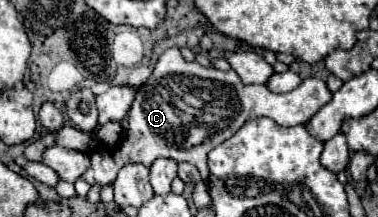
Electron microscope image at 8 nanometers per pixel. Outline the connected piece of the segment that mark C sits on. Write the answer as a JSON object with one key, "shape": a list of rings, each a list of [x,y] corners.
{"shape":[[[168,48],[158,58],[152,76],[136,92],[124,138],[110,146],[110,152],[106,148],[90,152],[90,166],[82,180],[90,186],[104,188],[116,180],[116,174],[126,164],[152,166],[156,158],[170,158],[194,164],[202,180],[208,182],[208,152],[230,138],[248,120],[268,116],[280,126],[298,126],[308,122],[330,98],[332,92],[326,82],[318,78],[302,80],[292,92],[274,94],[264,84],[242,84],[234,70],[222,72],[200,66],[198,62],[186,62],[178,48]]]}

